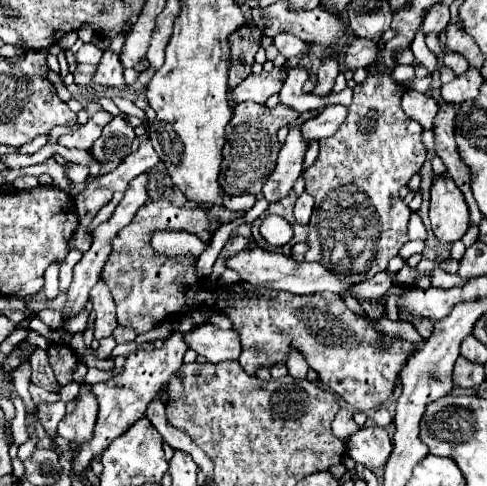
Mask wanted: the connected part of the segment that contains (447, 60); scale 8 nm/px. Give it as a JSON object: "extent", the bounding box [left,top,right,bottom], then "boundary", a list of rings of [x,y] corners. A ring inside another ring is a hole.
{"extent":[443,48,469,76],"boundary":[[[445,48],[443,64],[449,66],[457,76],[461,76],[461,74],[465,74],[465,70],[469,70],[469,62],[467,62],[467,58],[461,56],[461,54],[457,54],[457,52],[453,52],[453,50],[447,50],[447,48]]]}

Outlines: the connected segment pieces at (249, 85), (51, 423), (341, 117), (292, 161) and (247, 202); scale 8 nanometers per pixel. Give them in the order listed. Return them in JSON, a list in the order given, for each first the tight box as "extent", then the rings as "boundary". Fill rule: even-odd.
[{"extent":[233,68,285,104],"boundary":[[[273,68],[273,72],[265,72],[263,74],[249,74],[239,86],[233,88],[233,100],[235,102],[257,102],[257,104],[265,104],[269,96],[273,96],[275,92],[281,90],[285,76],[279,72],[279,68]]]},{"extent":[37,402,65,438],"boundary":[[[53,402],[53,404],[39,404],[37,406],[37,414],[41,424],[45,426],[45,432],[53,438],[57,432],[57,424],[59,420],[65,416],[65,402]]]},{"extent":[305,104,349,140],"boundary":[[[331,104],[325,106],[321,110],[321,114],[317,118],[313,118],[313,122],[305,124],[305,138],[311,140],[321,140],[327,136],[333,136],[335,130],[339,130],[339,126],[345,122],[349,110],[341,104]]]},{"extent":[263,126,309,202],"boundary":[[[301,126],[291,128],[287,134],[287,142],[281,146],[277,166],[263,186],[263,196],[267,202],[279,202],[291,192],[295,180],[303,172],[307,150],[309,142],[303,138]]]},{"extent":[225,194,255,212],"boundary":[[[245,194],[245,196],[227,196],[225,198],[225,206],[233,212],[247,212],[251,206],[255,204],[255,196],[253,194]]]}]

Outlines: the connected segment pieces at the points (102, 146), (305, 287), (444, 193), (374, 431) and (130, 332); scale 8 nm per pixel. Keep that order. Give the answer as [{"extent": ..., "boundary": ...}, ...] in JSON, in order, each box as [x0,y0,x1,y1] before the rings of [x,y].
[{"extent":[91,116,133,174],"boundary":[[[113,116],[113,120],[103,128],[103,134],[91,148],[91,154],[101,160],[101,174],[117,168],[119,160],[131,152],[129,148],[133,138],[133,126],[123,116]]]},{"extent":[227,246,345,294],"boundary":[[[253,246],[253,248],[245,248],[241,252],[237,252],[235,256],[227,258],[227,268],[235,270],[241,280],[257,286],[257,288],[271,288],[271,290],[287,290],[293,294],[315,294],[315,292],[335,292],[341,294],[341,290],[345,290],[345,286],[335,274],[329,274],[329,270],[325,270],[325,266],[321,266],[319,262],[295,262],[291,256],[279,254],[279,252],[269,252],[263,250],[261,246]]]},{"extent":[429,176,469,244],"boundary":[[[435,176],[433,180],[429,218],[435,236],[445,244],[457,242],[469,228],[465,198],[449,176]]]},{"extent":[349,426,391,468],"boundary":[[[363,426],[349,438],[349,456],[367,468],[383,468],[391,456],[391,438],[385,428]]]},{"extent":[113,326,137,344],"boundary":[[[117,326],[117,328],[113,330],[113,338],[121,344],[121,342],[135,340],[135,338],[137,338],[137,334],[135,334],[135,330],[133,330],[133,328],[123,328],[123,326]]]}]

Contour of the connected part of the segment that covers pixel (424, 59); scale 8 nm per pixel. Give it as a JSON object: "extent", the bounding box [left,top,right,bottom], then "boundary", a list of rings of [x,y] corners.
{"extent":[411,32,437,72],"boundary":[[[417,32],[417,38],[413,40],[411,52],[415,54],[415,58],[417,58],[429,72],[435,72],[435,68],[437,68],[437,58],[429,52],[429,48],[427,48],[427,44],[425,44],[425,36],[421,34],[421,32]]]}

